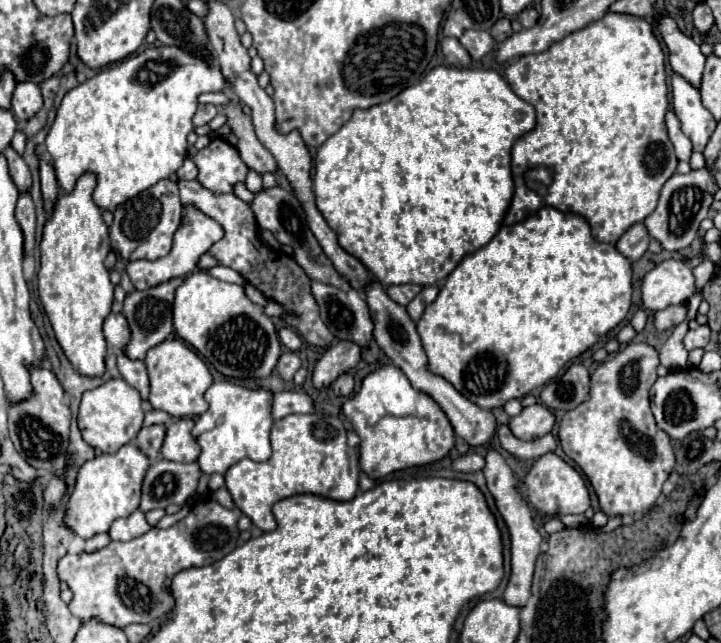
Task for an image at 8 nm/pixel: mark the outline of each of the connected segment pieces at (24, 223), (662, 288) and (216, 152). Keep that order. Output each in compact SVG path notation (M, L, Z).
M20 192L18 204L16 204L16 220L24 232L24 250L26 254L32 252L34 248L34 228L36 228L36 214L34 214L34 204L28 192Z
M664 260L642 278L642 304L646 310L664 310L672 304L684 304L694 294L692 268L682 260Z
M212 138L192 160L198 166L198 182L214 194L232 192L232 186L246 178L248 166L242 162L238 150L224 138Z

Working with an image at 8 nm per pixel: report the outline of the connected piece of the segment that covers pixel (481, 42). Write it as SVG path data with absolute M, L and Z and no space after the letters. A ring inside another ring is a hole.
M468 30L464 36L460 36L460 44L468 50L472 60L480 60L484 54L488 54L494 48L494 40L484 30Z

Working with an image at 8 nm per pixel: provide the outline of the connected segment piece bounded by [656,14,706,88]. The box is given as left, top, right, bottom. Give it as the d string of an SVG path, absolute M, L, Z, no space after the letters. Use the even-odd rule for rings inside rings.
M658 14L656 16L656 28L664 40L664 44L668 46L668 60L670 66L676 74L684 76L692 86L700 86L700 78L702 78L702 70L704 70L704 54L700 52L700 46L688 38L686 34L682 34L682 30L678 28L678 24L674 22L672 16L668 14Z

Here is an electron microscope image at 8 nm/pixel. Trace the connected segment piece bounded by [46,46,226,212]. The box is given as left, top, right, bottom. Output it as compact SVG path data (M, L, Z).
M148 46L144 52L130 56L126 62L110 66L110 70L100 70L94 78L72 88L60 108L46 136L46 148L54 158L56 180L62 192L72 192L76 180L92 172L96 174L94 202L104 212L114 212L126 200L138 196L140 192L154 186L158 180L174 174L184 162L184 152L188 148L186 136L192 132L192 116L196 112L196 98L202 92L222 92L226 80L218 66L208 66L204 60L190 56L176 46Z

